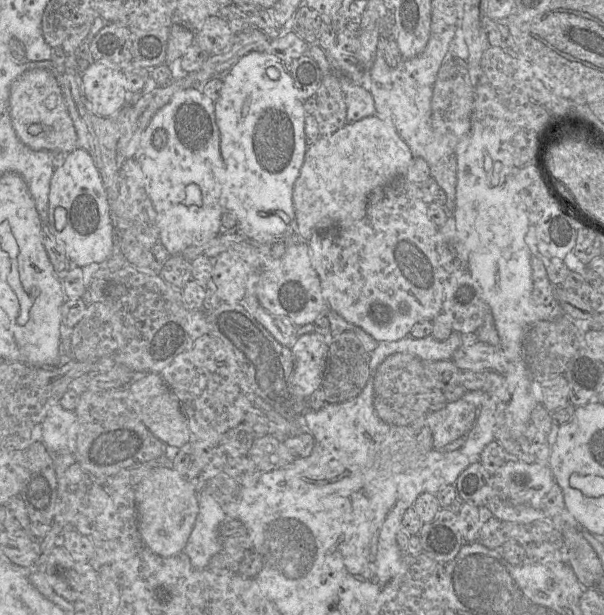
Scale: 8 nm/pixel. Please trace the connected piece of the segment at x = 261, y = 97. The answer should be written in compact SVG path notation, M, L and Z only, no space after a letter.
M251 51L242 56L223 76L221 94L215 102L207 97L201 88L183 89L176 92L171 100L153 115L141 134L134 155L123 156L120 175L126 176L126 185L122 185L122 190L128 190L126 197L136 197L136 193L145 193L152 199L157 212L159 242L171 256L180 255L187 248L201 246L219 235L221 215L224 210L230 210L236 214L244 233L255 244L275 243L278 240L283 240L283 238L295 234L296 212L293 202L293 190L308 150L305 135L305 117L304 101L298 97L293 78L282 65L282 60L265 51Z

